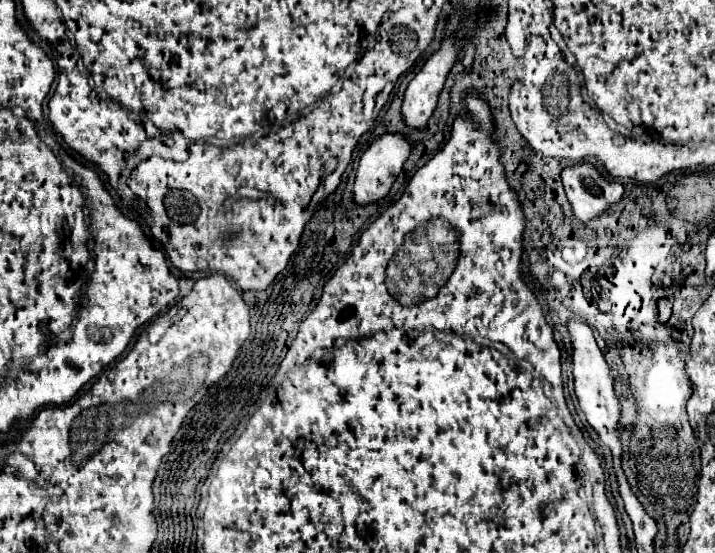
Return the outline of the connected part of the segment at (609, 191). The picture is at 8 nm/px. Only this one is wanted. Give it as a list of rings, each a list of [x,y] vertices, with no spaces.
[[[576,164],[564,168],[562,184],[572,206],[574,218],[580,224],[596,220],[600,214],[610,210],[610,206],[622,200],[622,184],[612,184],[600,178],[600,172],[592,164]]]

